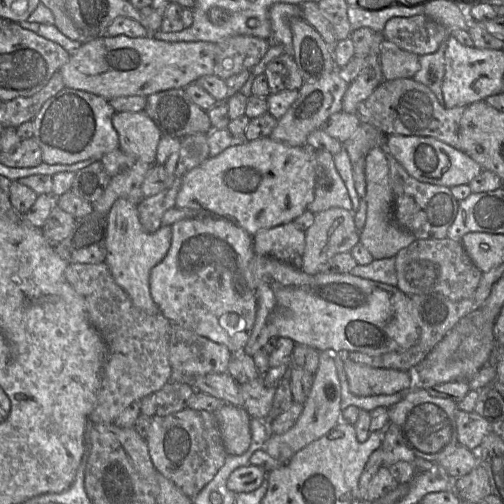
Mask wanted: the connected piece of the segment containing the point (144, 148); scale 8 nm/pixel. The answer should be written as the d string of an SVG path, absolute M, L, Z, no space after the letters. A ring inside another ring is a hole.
M116 112L112 123L119 135L119 148L136 161L156 163L162 133L144 112Z

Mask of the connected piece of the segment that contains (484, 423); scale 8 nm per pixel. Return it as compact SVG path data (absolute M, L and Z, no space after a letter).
M458 408L455 416L458 443L472 451L478 451L484 438L496 429L486 418L475 411L465 412Z

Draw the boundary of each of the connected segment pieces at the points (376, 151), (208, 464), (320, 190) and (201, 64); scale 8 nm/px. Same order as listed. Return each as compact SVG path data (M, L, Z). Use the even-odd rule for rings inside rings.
M374 147L368 152L365 161L365 179L367 211L359 241L374 259L394 258L416 238L398 227L392 220L394 194L390 184L388 160L381 147Z
M186 407L166 416L152 417L146 442L155 469L188 497L195 497L214 478L228 455L216 415L203 409Z
M316 151L314 199L307 205L313 214L343 208L354 212L348 189L338 173L334 155L328 151Z
M125 35L102 36L84 43L70 52L68 62L59 70L68 88L102 96L107 101L124 96L149 96L170 89L185 89L199 78L214 73L217 43L206 41L165 42L153 35L130 38Z

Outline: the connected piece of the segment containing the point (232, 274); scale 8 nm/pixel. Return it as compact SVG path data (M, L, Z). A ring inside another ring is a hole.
M210 217L178 221L171 226L171 232L171 245L166 256L150 272L150 293L153 301L159 307L160 313L171 323L192 330L213 342L227 346L233 355L242 352L251 335L257 312L257 298L253 289L253 276L251 272L251 261L255 255L253 250L253 237L246 230L230 221Z

